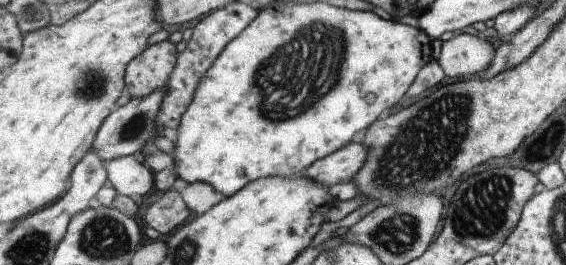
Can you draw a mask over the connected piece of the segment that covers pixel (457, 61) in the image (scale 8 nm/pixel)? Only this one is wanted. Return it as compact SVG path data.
M463 33L443 43L439 62L447 77L462 82L465 75L475 78L473 74L477 75L489 67L495 49L487 40L480 38L476 33Z

